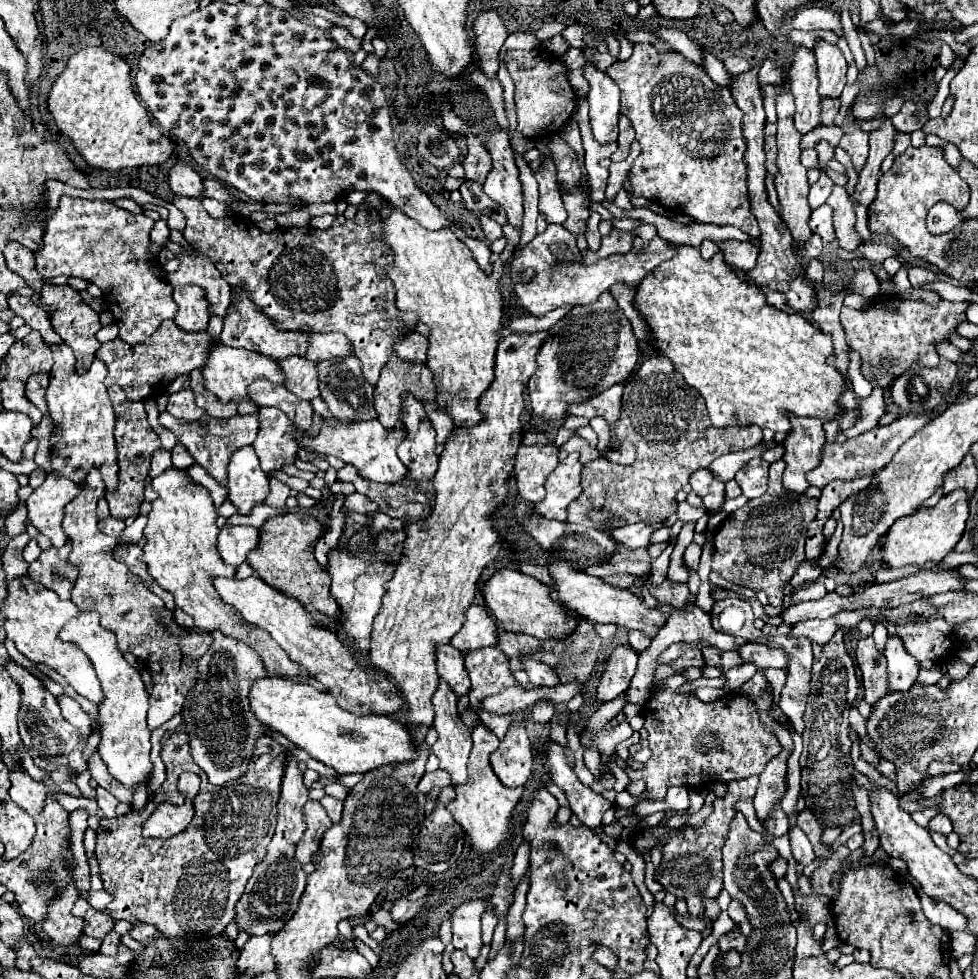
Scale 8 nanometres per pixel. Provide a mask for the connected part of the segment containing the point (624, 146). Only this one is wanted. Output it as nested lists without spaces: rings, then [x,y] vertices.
[[[620,114],[619,116],[619,135],[617,138],[617,143],[619,143],[619,149],[611,155],[611,161],[623,161],[627,159],[629,155],[629,145],[635,141],[635,131],[631,122],[627,117]]]

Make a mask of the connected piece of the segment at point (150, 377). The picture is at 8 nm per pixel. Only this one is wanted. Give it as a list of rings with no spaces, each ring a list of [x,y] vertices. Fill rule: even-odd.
[[[169,319],[163,321],[145,343],[127,345],[119,337],[103,343],[97,351],[97,359],[107,365],[105,383],[109,387],[119,385],[127,393],[127,399],[145,401],[149,397],[161,395],[177,377],[189,375],[193,369],[203,369],[203,361],[207,361],[207,349],[211,349],[209,333],[185,333],[175,325],[175,321]]]

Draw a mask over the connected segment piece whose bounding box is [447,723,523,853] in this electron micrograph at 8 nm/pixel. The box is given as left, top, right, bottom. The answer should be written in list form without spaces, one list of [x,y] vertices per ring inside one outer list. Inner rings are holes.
[[[479,723],[473,729],[471,737],[473,737],[473,751],[469,759],[469,781],[465,785],[455,787],[457,799],[451,801],[447,809],[455,817],[455,821],[461,825],[465,837],[471,839],[473,849],[479,853],[491,853],[499,849],[499,845],[509,837],[511,815],[523,795],[523,787],[509,789],[493,773],[489,765],[489,755],[499,747],[499,739],[495,737],[495,733],[491,733],[483,723]]]

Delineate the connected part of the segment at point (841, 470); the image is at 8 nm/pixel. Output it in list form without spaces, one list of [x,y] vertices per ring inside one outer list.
[[[905,415],[905,417],[897,419],[897,421],[893,421],[891,425],[877,425],[875,429],[871,429],[871,431],[867,431],[867,433],[855,437],[855,439],[849,439],[843,445],[839,445],[839,443],[825,443],[819,467],[815,467],[807,475],[809,483],[819,487],[819,489],[823,489],[825,485],[829,485],[831,481],[837,481],[837,479],[851,481],[851,479],[857,479],[857,477],[873,475],[875,471],[883,469],[891,461],[891,457],[897,453],[897,449],[909,437],[913,437],[919,429],[923,429],[931,417],[933,415]]]

